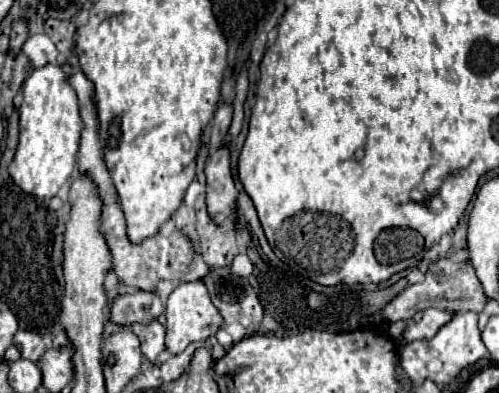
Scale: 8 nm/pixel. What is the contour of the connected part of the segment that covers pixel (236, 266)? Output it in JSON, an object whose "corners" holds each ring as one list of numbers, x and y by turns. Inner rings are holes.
{"corners":[[237,255,237,257,233,259,231,269,233,269,239,277,249,277,251,271,253,271,253,265,251,265,251,261,249,261,247,255]]}

